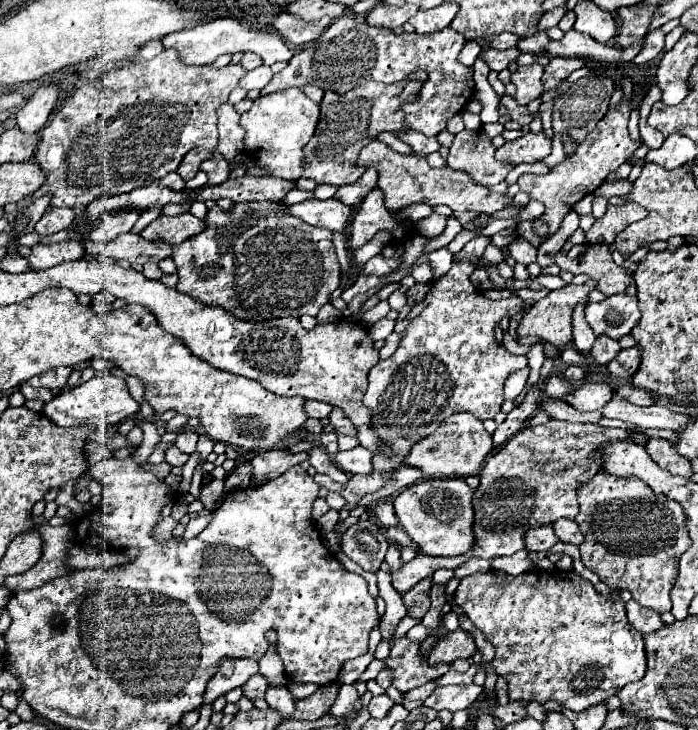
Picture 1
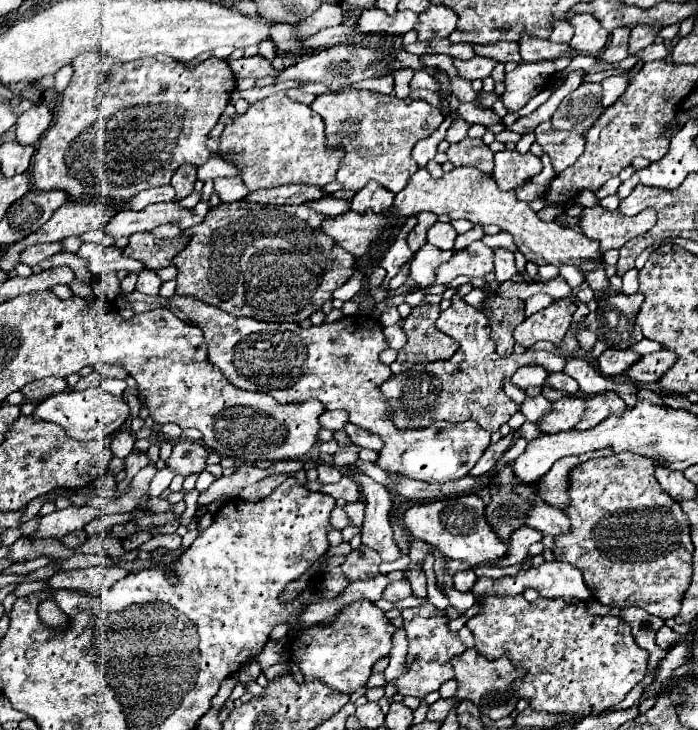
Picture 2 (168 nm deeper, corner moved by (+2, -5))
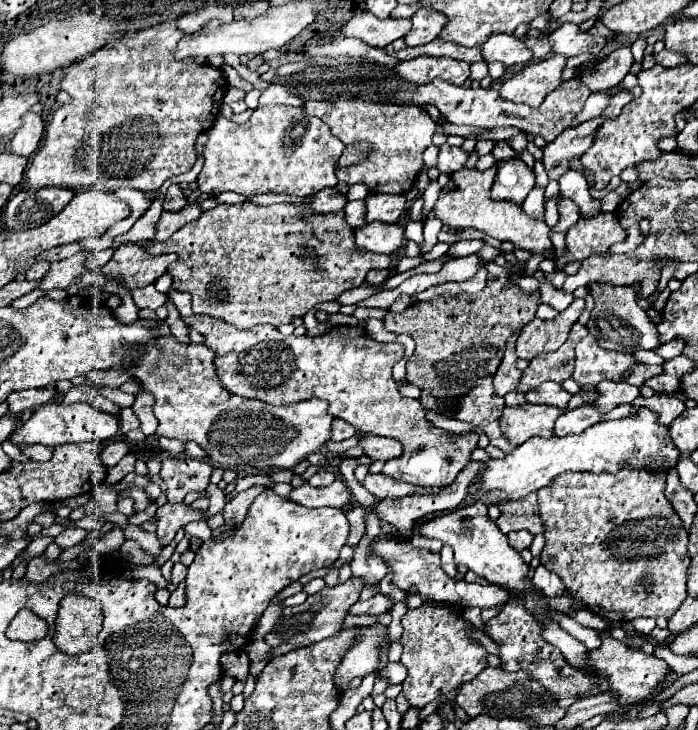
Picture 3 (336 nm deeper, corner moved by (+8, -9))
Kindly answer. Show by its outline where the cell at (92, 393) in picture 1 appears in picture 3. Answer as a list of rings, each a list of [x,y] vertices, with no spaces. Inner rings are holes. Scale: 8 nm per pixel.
[[[48,402],[40,406],[20,428],[10,434],[10,442],[20,446],[44,444],[44,446],[60,446],[60,444],[78,444],[78,442],[106,442],[114,438],[118,432],[118,420],[112,414],[98,412],[90,404],[58,404]]]

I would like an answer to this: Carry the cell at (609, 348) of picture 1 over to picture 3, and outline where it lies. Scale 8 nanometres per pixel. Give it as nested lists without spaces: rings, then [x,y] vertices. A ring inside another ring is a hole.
[[[638,364],[634,366],[634,370],[630,370],[630,374],[626,376],[626,382],[632,384],[632,386],[642,386],[646,380],[654,378],[654,376],[660,376],[664,372],[662,366],[650,366],[650,364]]]

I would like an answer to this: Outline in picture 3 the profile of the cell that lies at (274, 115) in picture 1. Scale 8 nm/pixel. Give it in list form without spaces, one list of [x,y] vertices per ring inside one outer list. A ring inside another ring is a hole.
[[[260,106],[246,124],[234,124],[232,120],[218,116],[216,122],[206,132],[208,140],[204,142],[204,168],[196,180],[196,192],[206,196],[218,196],[220,192],[238,192],[244,196],[274,192],[274,194],[294,194],[294,196],[312,196],[324,188],[338,184],[334,162],[338,162],[344,144],[332,136],[330,126],[320,118],[308,116],[304,108],[294,106]]]

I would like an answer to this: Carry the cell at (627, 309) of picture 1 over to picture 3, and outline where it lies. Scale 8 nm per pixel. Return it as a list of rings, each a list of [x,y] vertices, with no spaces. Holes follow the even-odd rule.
[[[592,282],[588,286],[594,298],[594,310],[588,320],[588,332],[598,338],[598,344],[606,350],[614,352],[636,352],[636,350],[654,350],[658,348],[660,334],[656,324],[648,318],[648,314],[636,304],[636,290],[628,286],[616,286],[612,282]]]

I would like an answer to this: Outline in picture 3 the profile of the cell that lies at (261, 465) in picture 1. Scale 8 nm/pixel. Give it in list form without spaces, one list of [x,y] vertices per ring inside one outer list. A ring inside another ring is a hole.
[[[252,486],[252,488],[248,488],[248,490],[236,494],[236,496],[232,498],[232,502],[228,502],[228,504],[224,506],[224,510],[222,510],[224,520],[226,520],[226,526],[230,526],[230,528],[240,526],[240,524],[244,522],[244,518],[246,518],[246,512],[248,512],[250,504],[252,504],[254,498],[256,498],[258,494],[262,494],[262,492],[264,492],[264,486]]]

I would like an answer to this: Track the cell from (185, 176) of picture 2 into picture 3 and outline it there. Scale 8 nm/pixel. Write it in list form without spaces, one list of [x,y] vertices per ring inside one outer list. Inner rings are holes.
[[[176,184],[170,186],[168,192],[166,192],[166,196],[164,196],[162,208],[168,210],[168,212],[178,212],[178,210],[182,210],[184,206],[186,206],[186,198],[184,198],[180,186],[176,186]]]

